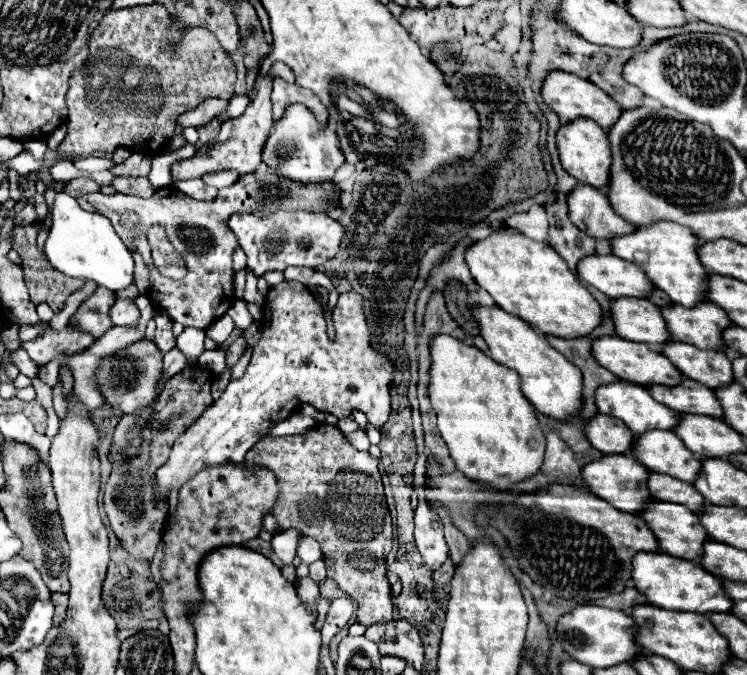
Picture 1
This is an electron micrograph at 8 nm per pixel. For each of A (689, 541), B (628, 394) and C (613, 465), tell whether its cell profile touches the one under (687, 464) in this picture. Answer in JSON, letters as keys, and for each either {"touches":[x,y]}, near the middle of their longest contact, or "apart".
{"A":"apart","B":{"touches":[656,429]},"C":{"touches":[640,462]}}

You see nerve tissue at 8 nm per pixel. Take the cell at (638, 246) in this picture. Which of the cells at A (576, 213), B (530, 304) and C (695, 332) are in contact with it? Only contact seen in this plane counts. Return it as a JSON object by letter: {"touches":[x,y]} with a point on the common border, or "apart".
{"A":{"touches":[623,235]},"B":"apart","C":{"touches":[689,307]}}

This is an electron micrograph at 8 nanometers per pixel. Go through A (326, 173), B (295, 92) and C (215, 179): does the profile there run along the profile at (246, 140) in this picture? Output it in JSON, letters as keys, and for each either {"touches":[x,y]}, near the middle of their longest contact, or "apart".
{"A":{"touches":[266,141]},"B":{"touches":[272,101]},"C":{"touches":[222,169]}}

